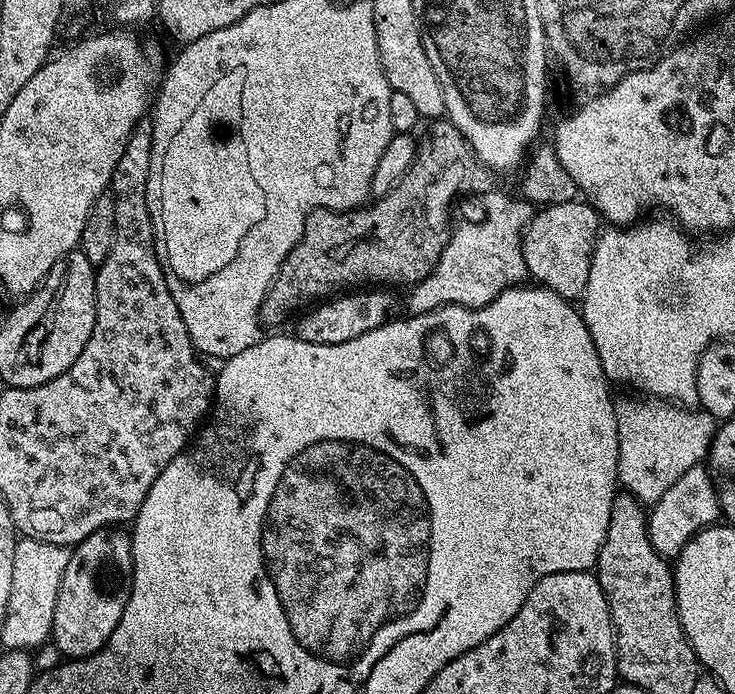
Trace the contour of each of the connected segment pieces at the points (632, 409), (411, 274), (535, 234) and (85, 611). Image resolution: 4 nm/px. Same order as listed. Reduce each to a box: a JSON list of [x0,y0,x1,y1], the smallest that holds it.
[[615,398,717,506],[260,118,496,326],[522,199,601,301],[51,526,132,658]]

